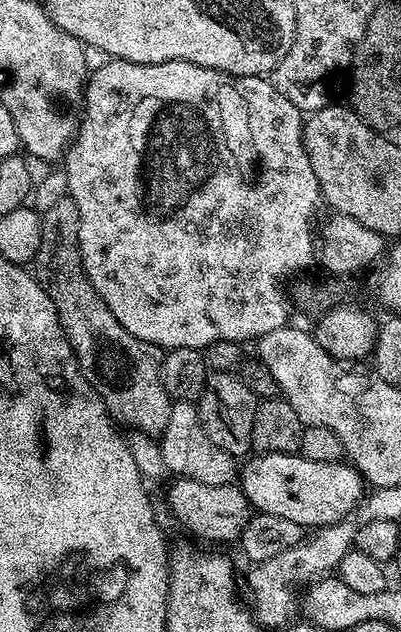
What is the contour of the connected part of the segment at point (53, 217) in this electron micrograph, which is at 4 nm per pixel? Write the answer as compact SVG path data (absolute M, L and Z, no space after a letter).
M68 195L42 214L42 242L38 258L32 262L32 273L48 286L60 327L78 360L78 370L94 386L110 416L119 426L127 425L127 430L160 435L168 423L172 404L162 386L163 350L124 331L92 287L78 253L76 203Z

